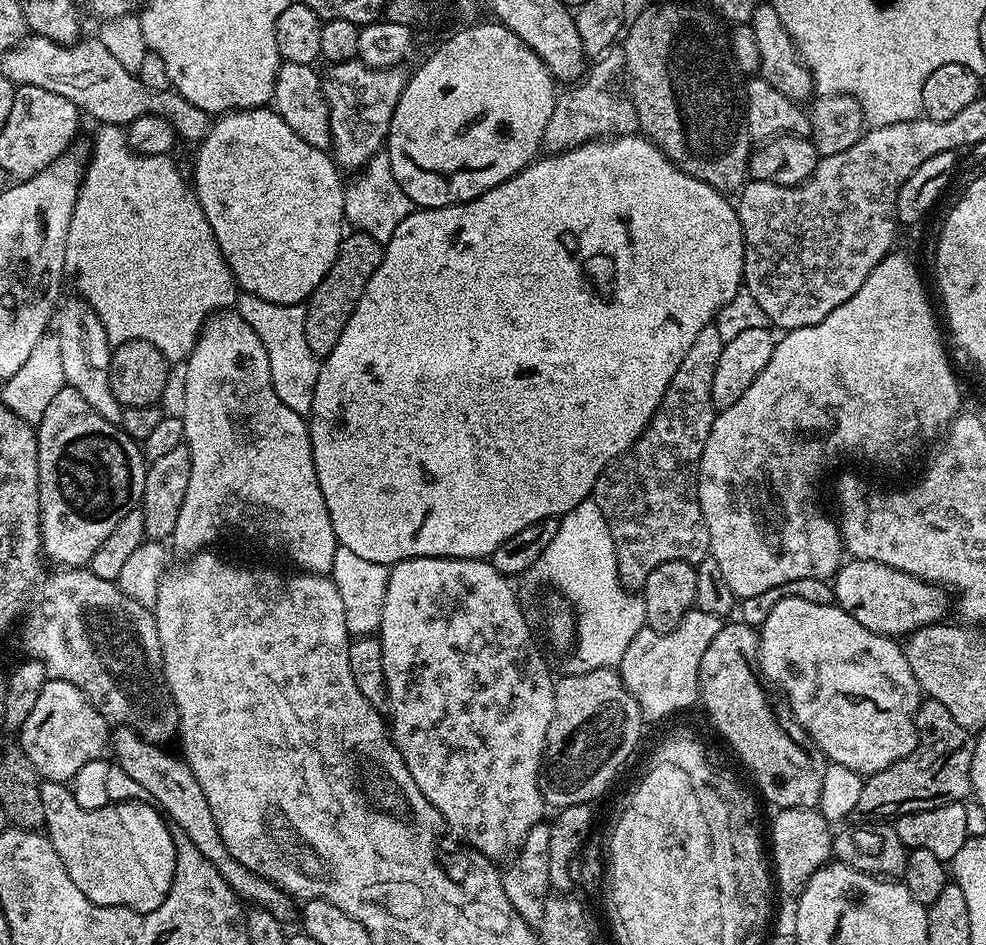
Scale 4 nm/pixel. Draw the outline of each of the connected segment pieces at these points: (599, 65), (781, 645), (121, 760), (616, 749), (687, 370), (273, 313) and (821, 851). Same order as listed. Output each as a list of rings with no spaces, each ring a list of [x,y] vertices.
[[[609,50],[595,61],[579,80],[556,97],[554,114],[546,122],[543,151],[548,154],[569,152],[591,140],[602,140],[614,136],[630,136],[639,129],[638,114],[634,102],[622,83],[625,75],[624,54],[620,50]]]
[[[797,596],[779,600],[774,606],[774,610],[770,610],[770,614],[766,614],[766,622],[758,630],[758,635],[760,638],[760,663],[758,668],[763,679],[769,685],[777,684],[788,695],[788,704],[792,707],[791,719],[804,727],[804,732],[816,743],[816,747],[824,753],[831,763],[846,766],[867,778],[873,776],[876,772],[886,770],[894,762],[906,758],[916,749],[918,739],[916,715],[920,713],[922,693],[920,684],[910,670],[910,662],[906,662],[903,647],[893,637],[874,634],[874,630],[866,630],[866,626],[862,626],[862,622],[854,622],[854,618],[850,618],[850,614],[846,614],[846,610],[836,607],[835,603],[806,602],[806,598],[798,598]]]
[[[127,726],[117,727],[110,736],[110,756],[116,759],[113,760],[115,767],[126,770],[126,774],[130,774],[130,778],[134,778],[138,786],[142,786],[145,797],[153,796],[160,803],[161,810],[165,812],[163,815],[176,828],[186,830],[190,842],[194,842],[194,846],[202,850],[205,858],[216,867],[218,874],[222,874],[222,878],[226,878],[226,882],[236,891],[241,901],[265,908],[282,922],[287,921],[288,911],[291,910],[292,904],[294,905],[293,897],[277,888],[275,884],[271,884],[266,878],[246,870],[242,862],[238,862],[228,853],[218,826],[214,822],[214,814],[210,814],[210,802],[206,802],[206,794],[202,794],[202,786],[198,786],[198,778],[194,778],[194,774],[183,759],[176,757],[175,760],[168,750],[167,747],[144,740],[135,730]]]
[[[617,669],[573,671],[571,675],[555,681],[554,718],[539,778],[545,805],[552,810],[596,802],[611,786],[640,740],[640,707],[630,690],[626,690]]]
[[[714,326],[698,333],[698,338],[694,338],[694,346],[690,346],[690,350],[686,350],[686,358],[682,358],[682,366],[674,370],[674,378],[670,378],[670,386],[666,386],[666,394],[650,418],[646,430],[632,443],[631,450],[608,464],[606,470],[602,470],[598,482],[594,482],[590,498],[598,510],[602,510],[610,526],[610,538],[614,538],[618,558],[620,583],[629,590],[643,589],[650,570],[662,566],[662,562],[681,560],[695,566],[711,553],[710,530],[706,530],[696,481],[700,475],[702,450],[706,446],[706,438],[710,438],[717,414],[717,409],[712,407],[712,387],[714,370],[718,370],[718,358],[722,358],[724,342],[722,334],[718,334]]]
[[[241,295],[234,305],[235,311],[262,338],[266,344],[266,358],[270,358],[270,378],[274,382],[274,394],[282,398],[294,414],[307,417],[314,402],[314,386],[318,382],[321,361],[306,343],[306,307],[304,304],[275,304],[257,296]]]
[[[813,808],[779,809],[770,828],[770,864],[774,869],[774,880],[789,898],[799,896],[806,882],[823,864],[833,859],[831,823]]]

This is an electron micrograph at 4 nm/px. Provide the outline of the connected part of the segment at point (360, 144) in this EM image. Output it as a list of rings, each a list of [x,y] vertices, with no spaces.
[[[359,59],[348,60],[344,64],[333,64],[322,76],[322,91],[324,100],[328,103],[330,114],[330,130],[332,131],[332,146],[330,155],[341,169],[360,168],[371,161],[377,152],[385,147],[390,118],[398,106],[398,98],[402,98],[402,90],[408,84],[409,73],[403,72],[403,67],[370,68]]]

